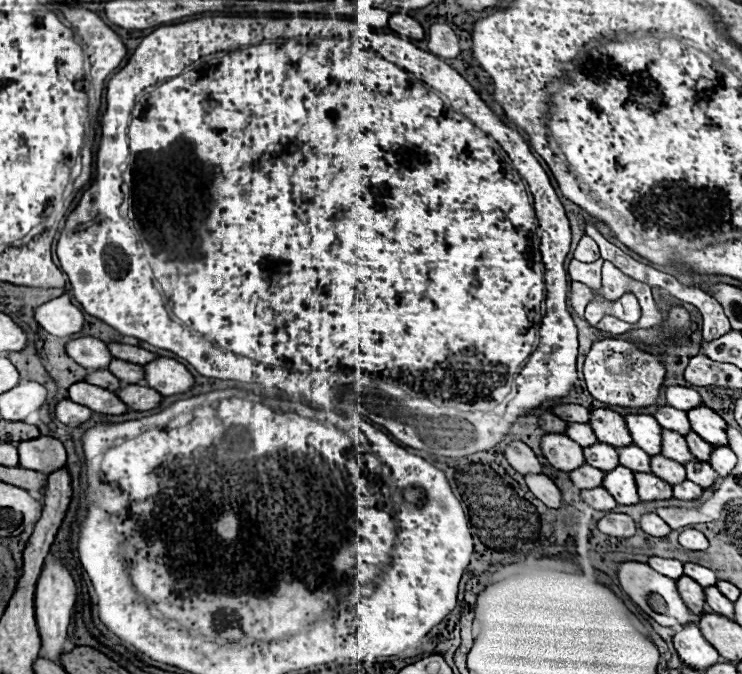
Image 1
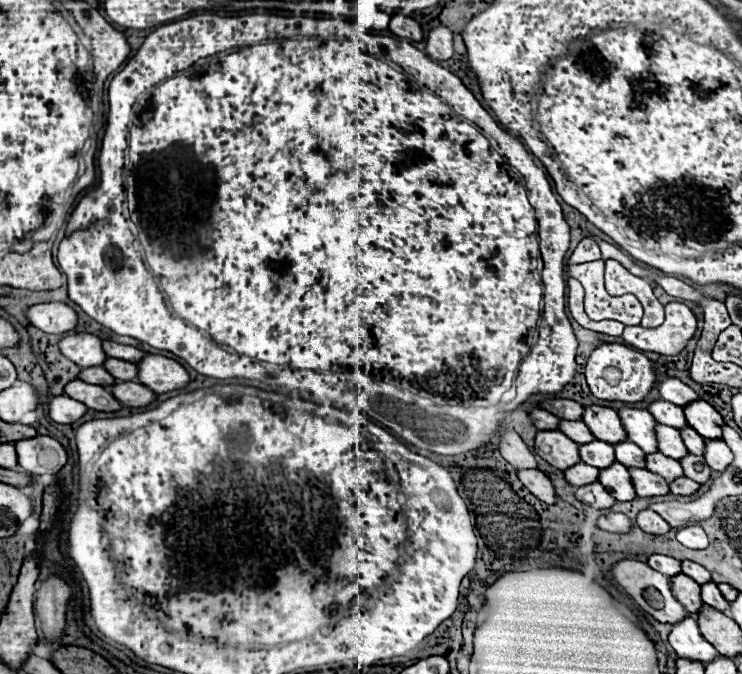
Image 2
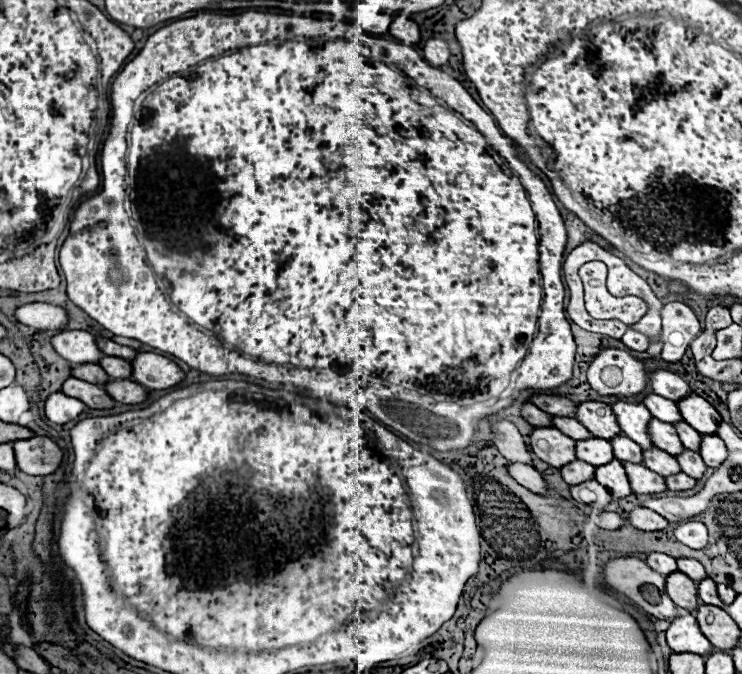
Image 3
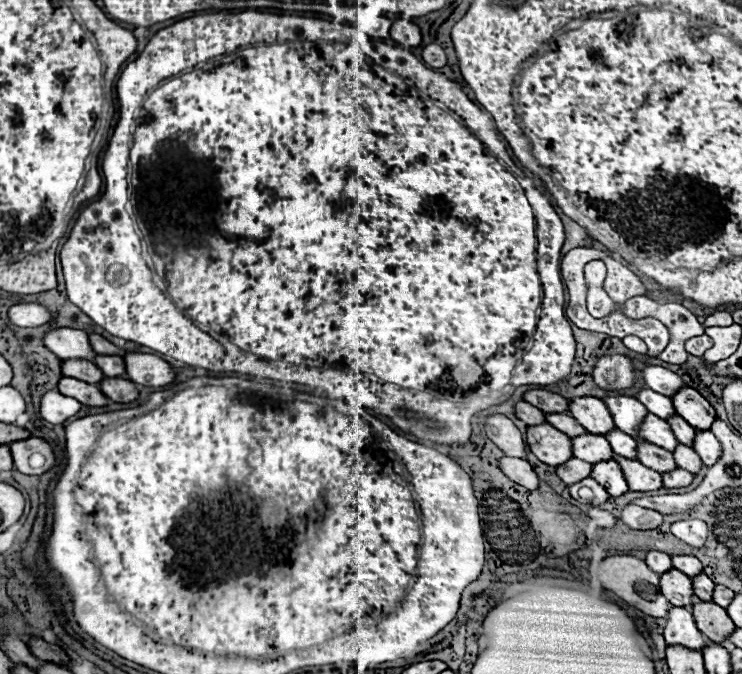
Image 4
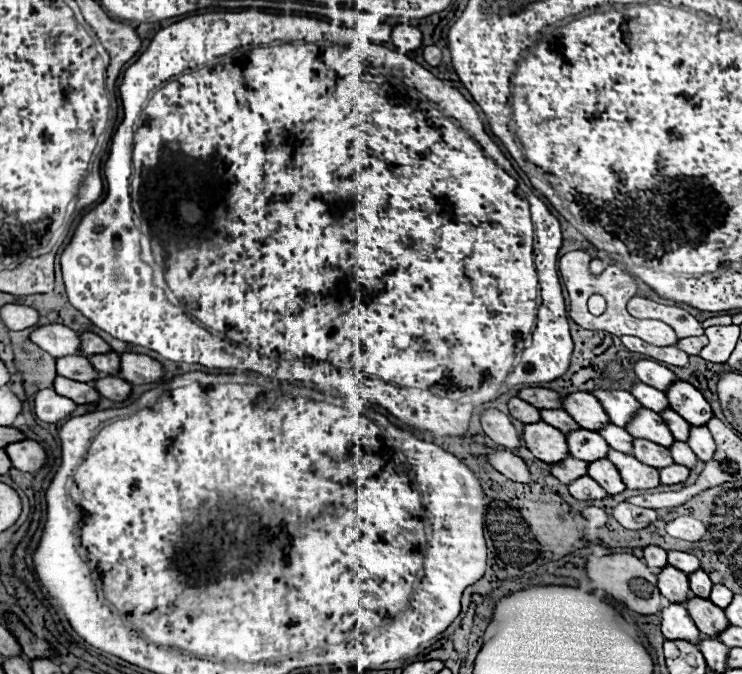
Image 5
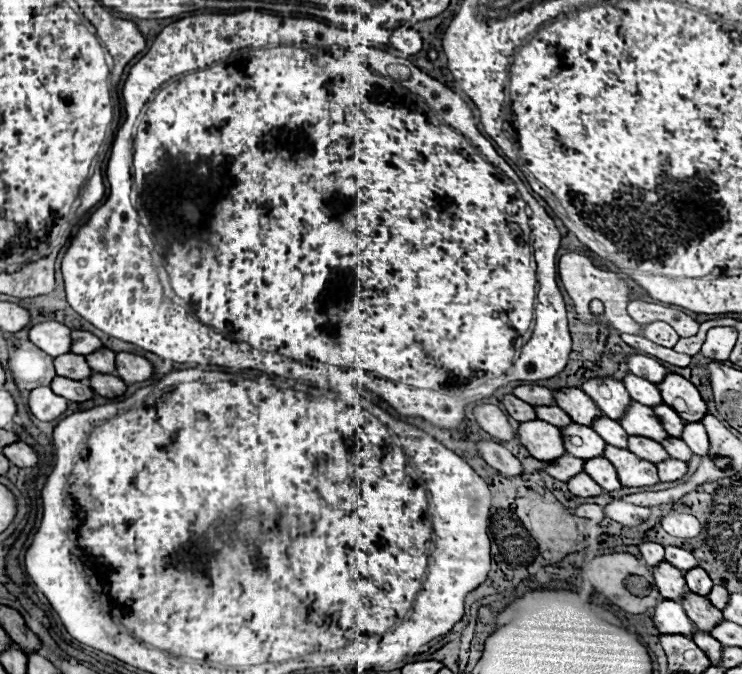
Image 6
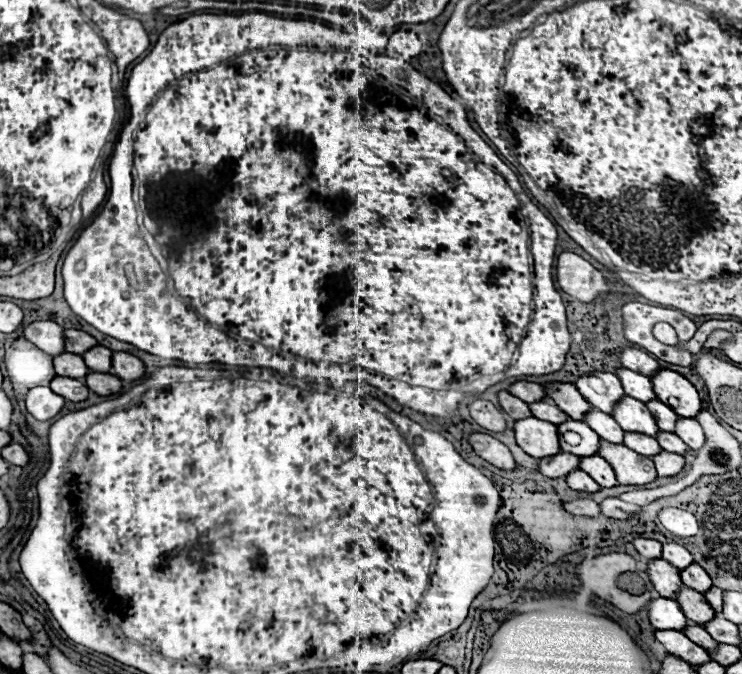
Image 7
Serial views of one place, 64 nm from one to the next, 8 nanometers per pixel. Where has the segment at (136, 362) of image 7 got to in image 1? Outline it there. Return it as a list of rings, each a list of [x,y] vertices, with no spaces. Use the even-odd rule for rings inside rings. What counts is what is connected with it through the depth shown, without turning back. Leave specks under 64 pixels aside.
[[[158,358],[146,368],[144,384],[158,390],[162,396],[174,396],[192,390],[196,380],[184,364],[172,358]]]

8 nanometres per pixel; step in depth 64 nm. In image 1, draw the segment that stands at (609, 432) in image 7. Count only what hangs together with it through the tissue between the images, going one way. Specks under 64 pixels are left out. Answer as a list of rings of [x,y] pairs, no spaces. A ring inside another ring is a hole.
[[[636,444],[624,446],[618,452],[622,466],[632,468],[634,472],[650,472],[650,456],[644,450],[640,450]]]

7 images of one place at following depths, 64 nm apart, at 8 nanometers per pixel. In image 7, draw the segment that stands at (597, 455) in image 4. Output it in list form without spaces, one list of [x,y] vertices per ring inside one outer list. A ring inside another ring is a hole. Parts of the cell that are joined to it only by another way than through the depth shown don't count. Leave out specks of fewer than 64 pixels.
[[[566,420],[566,422],[562,422],[562,424],[558,426],[558,432],[560,432],[560,446],[562,446],[564,452],[570,452],[570,454],[574,454],[574,456],[584,458],[584,456],[594,456],[594,454],[598,454],[598,450],[600,450],[600,436],[598,436],[588,424],[584,424],[584,422]],[[566,432],[576,432],[576,434],[580,434],[582,442],[580,442],[578,446],[570,446],[570,444],[564,442],[564,438],[562,438]]]

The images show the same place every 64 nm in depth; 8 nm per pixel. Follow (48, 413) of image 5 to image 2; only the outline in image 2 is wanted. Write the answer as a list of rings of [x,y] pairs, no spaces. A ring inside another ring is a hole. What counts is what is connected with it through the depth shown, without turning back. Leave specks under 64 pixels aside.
[[[54,396],[50,402],[50,418],[58,424],[74,424],[86,414],[86,406],[68,398],[68,396]]]

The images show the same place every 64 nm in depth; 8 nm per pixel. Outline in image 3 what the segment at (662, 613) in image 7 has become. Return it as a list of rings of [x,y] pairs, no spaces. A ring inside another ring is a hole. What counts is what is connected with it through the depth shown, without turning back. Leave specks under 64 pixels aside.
[[[682,612],[678,618],[672,620],[670,628],[666,630],[666,640],[668,646],[680,654],[690,652],[708,658],[712,652],[716,652],[716,648],[700,632],[698,622],[690,612]]]

